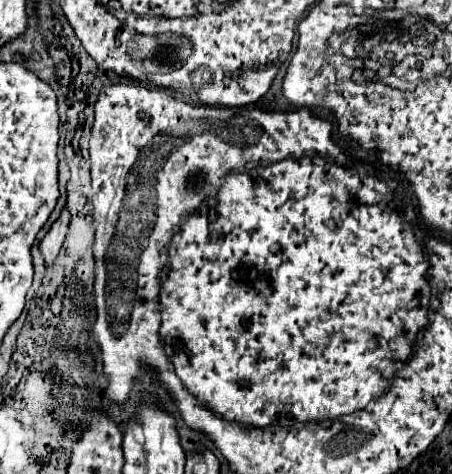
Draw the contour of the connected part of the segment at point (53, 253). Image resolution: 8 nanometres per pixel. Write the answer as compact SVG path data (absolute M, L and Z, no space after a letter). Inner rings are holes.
M67 207L63 209L61 217L51 225L49 233L43 237L43 241L39 243L39 249L43 253L43 259L47 265L53 265L53 261L57 259L61 247L63 247L63 241L65 241L65 235L67 235L67 229L69 229L69 221L71 221L71 213L67 211Z

